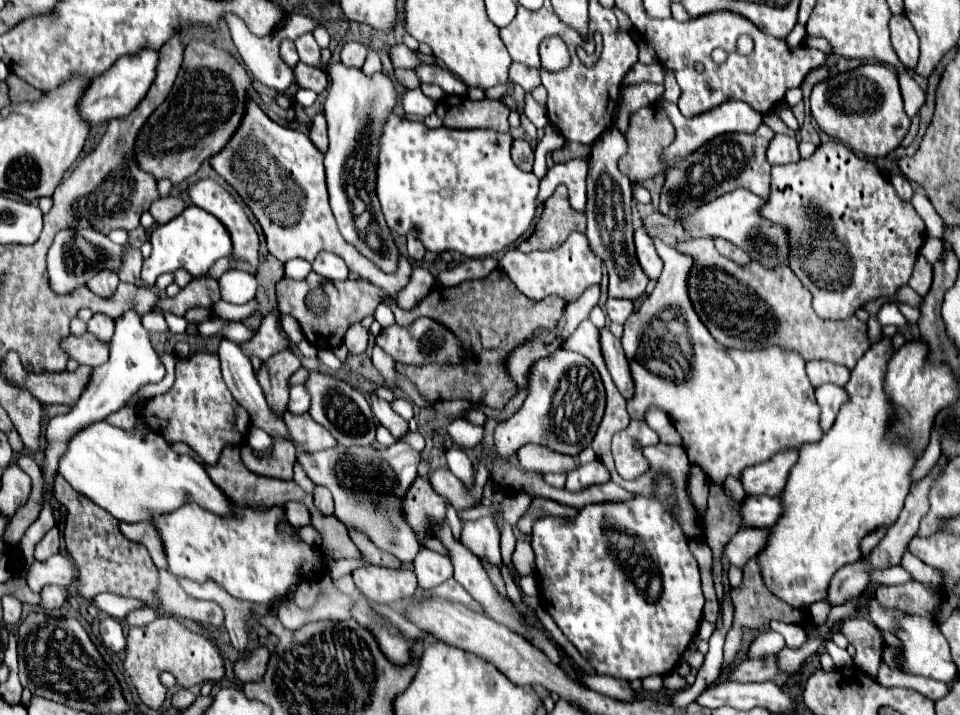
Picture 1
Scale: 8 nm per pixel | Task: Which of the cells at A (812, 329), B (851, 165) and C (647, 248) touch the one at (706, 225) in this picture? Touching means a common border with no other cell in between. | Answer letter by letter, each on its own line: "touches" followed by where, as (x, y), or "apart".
A: touches (765, 266)
B: touches (778, 226)
C: apart

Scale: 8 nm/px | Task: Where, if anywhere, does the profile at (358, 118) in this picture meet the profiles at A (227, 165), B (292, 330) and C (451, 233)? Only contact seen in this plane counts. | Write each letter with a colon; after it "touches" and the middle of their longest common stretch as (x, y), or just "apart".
A: touches (341, 232)
B: apart
C: touches (376, 178)

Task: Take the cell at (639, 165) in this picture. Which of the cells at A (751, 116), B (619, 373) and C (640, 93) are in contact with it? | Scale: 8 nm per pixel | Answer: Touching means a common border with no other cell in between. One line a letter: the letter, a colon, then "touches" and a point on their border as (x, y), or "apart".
A: touches (674, 135)
B: apart
C: touches (634, 111)

